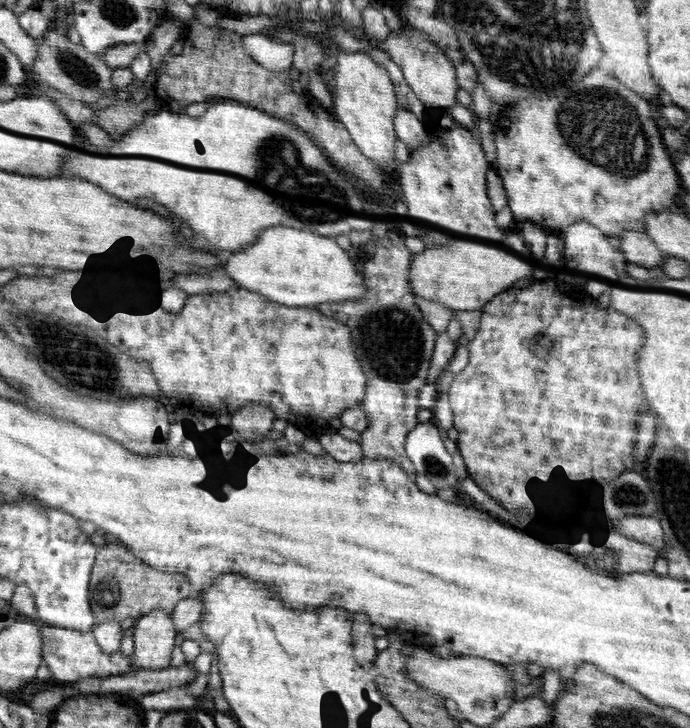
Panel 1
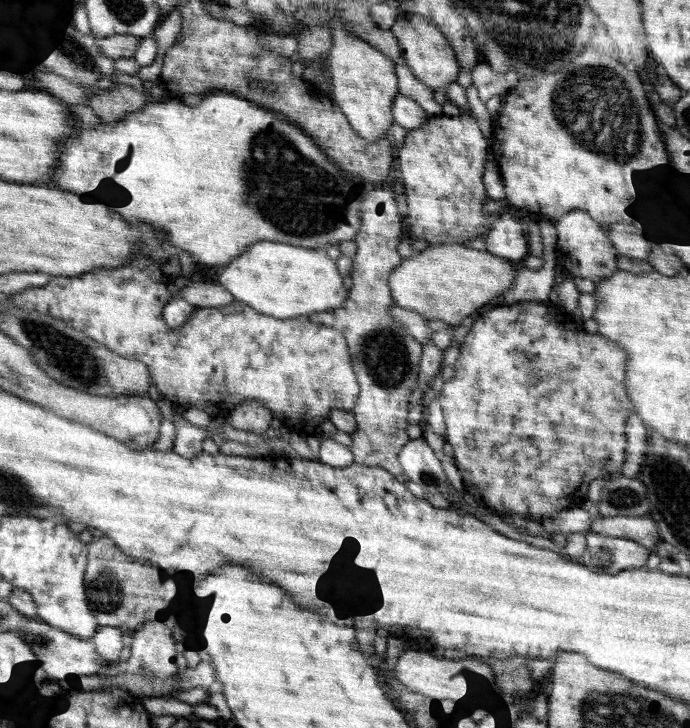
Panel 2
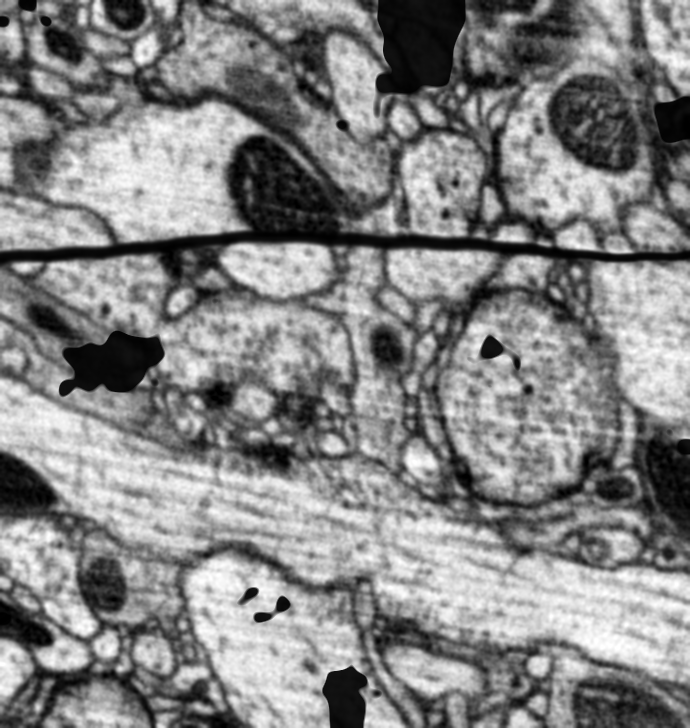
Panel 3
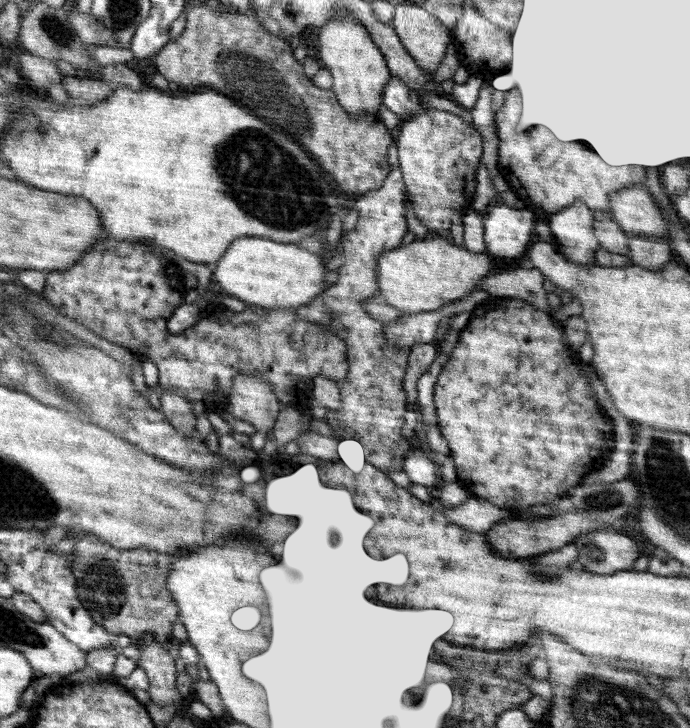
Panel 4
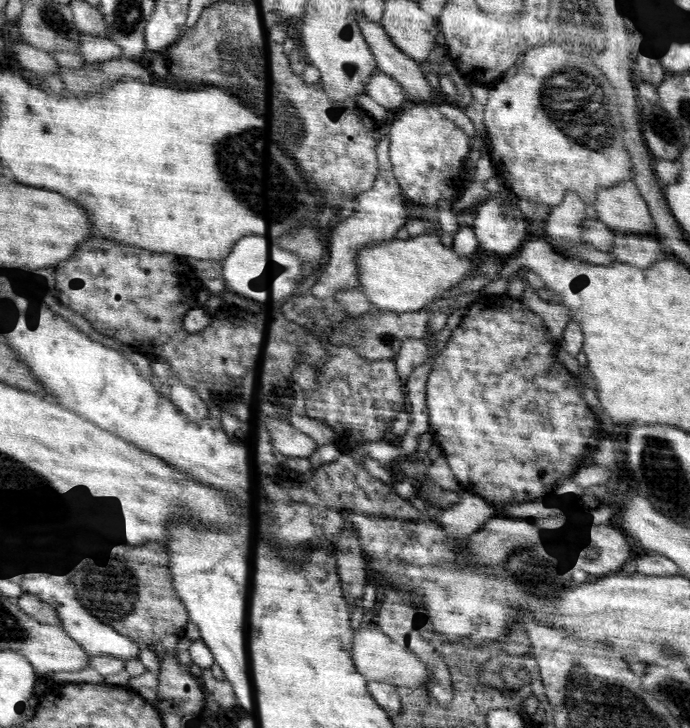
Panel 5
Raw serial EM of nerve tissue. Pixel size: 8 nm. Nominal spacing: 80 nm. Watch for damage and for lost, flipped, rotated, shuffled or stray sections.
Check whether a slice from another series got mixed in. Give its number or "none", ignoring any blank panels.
none

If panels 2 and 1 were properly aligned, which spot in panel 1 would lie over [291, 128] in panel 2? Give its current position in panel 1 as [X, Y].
[289, 136]

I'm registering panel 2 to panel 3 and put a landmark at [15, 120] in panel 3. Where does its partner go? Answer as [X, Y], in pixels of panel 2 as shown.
[15, 112]

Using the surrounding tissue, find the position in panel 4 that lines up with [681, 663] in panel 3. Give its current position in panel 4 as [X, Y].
[681, 667]

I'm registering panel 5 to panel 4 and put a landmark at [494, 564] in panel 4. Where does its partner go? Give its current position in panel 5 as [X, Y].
[489, 564]

